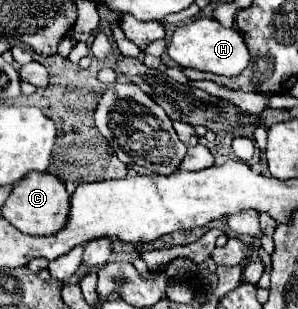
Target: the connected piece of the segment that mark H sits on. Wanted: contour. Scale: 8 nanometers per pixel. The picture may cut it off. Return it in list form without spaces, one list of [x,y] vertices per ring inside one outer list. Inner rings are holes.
[[[196,18],[188,26],[178,28],[168,40],[166,52],[182,68],[194,68],[220,76],[238,76],[250,62],[250,54],[242,34],[236,28],[224,28],[214,18]]]

